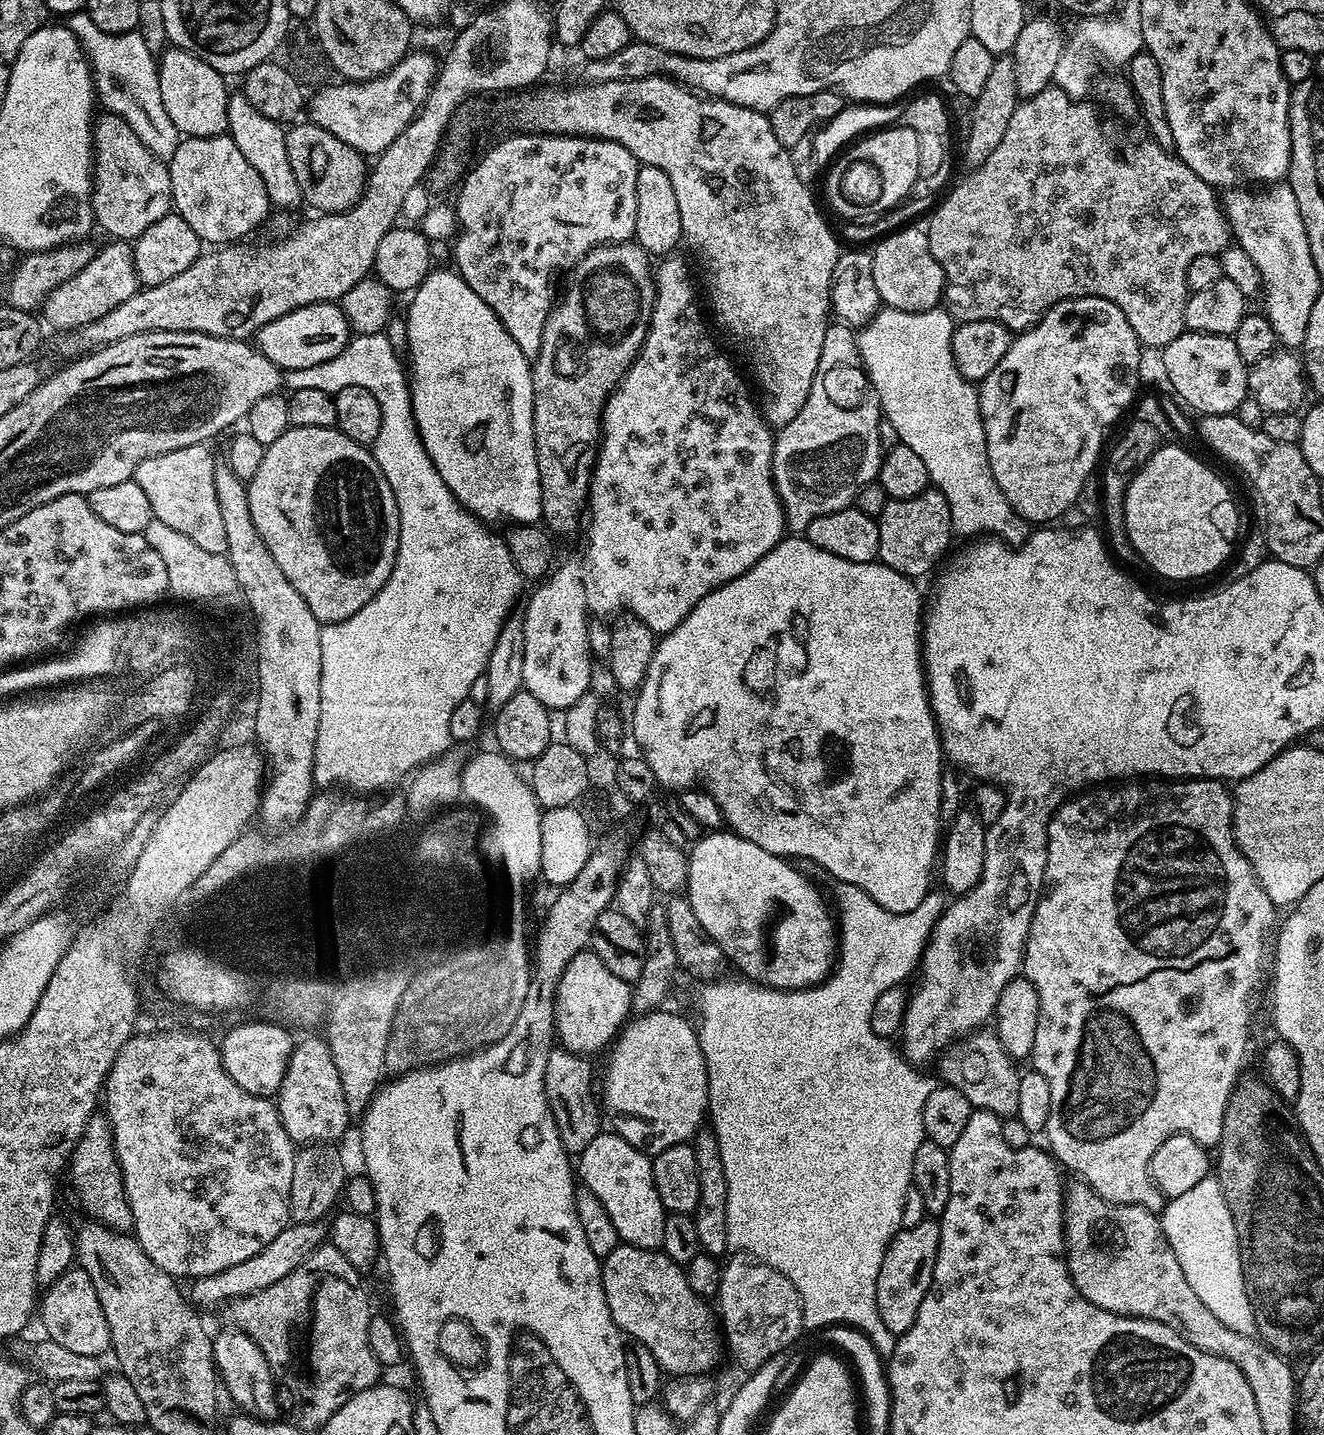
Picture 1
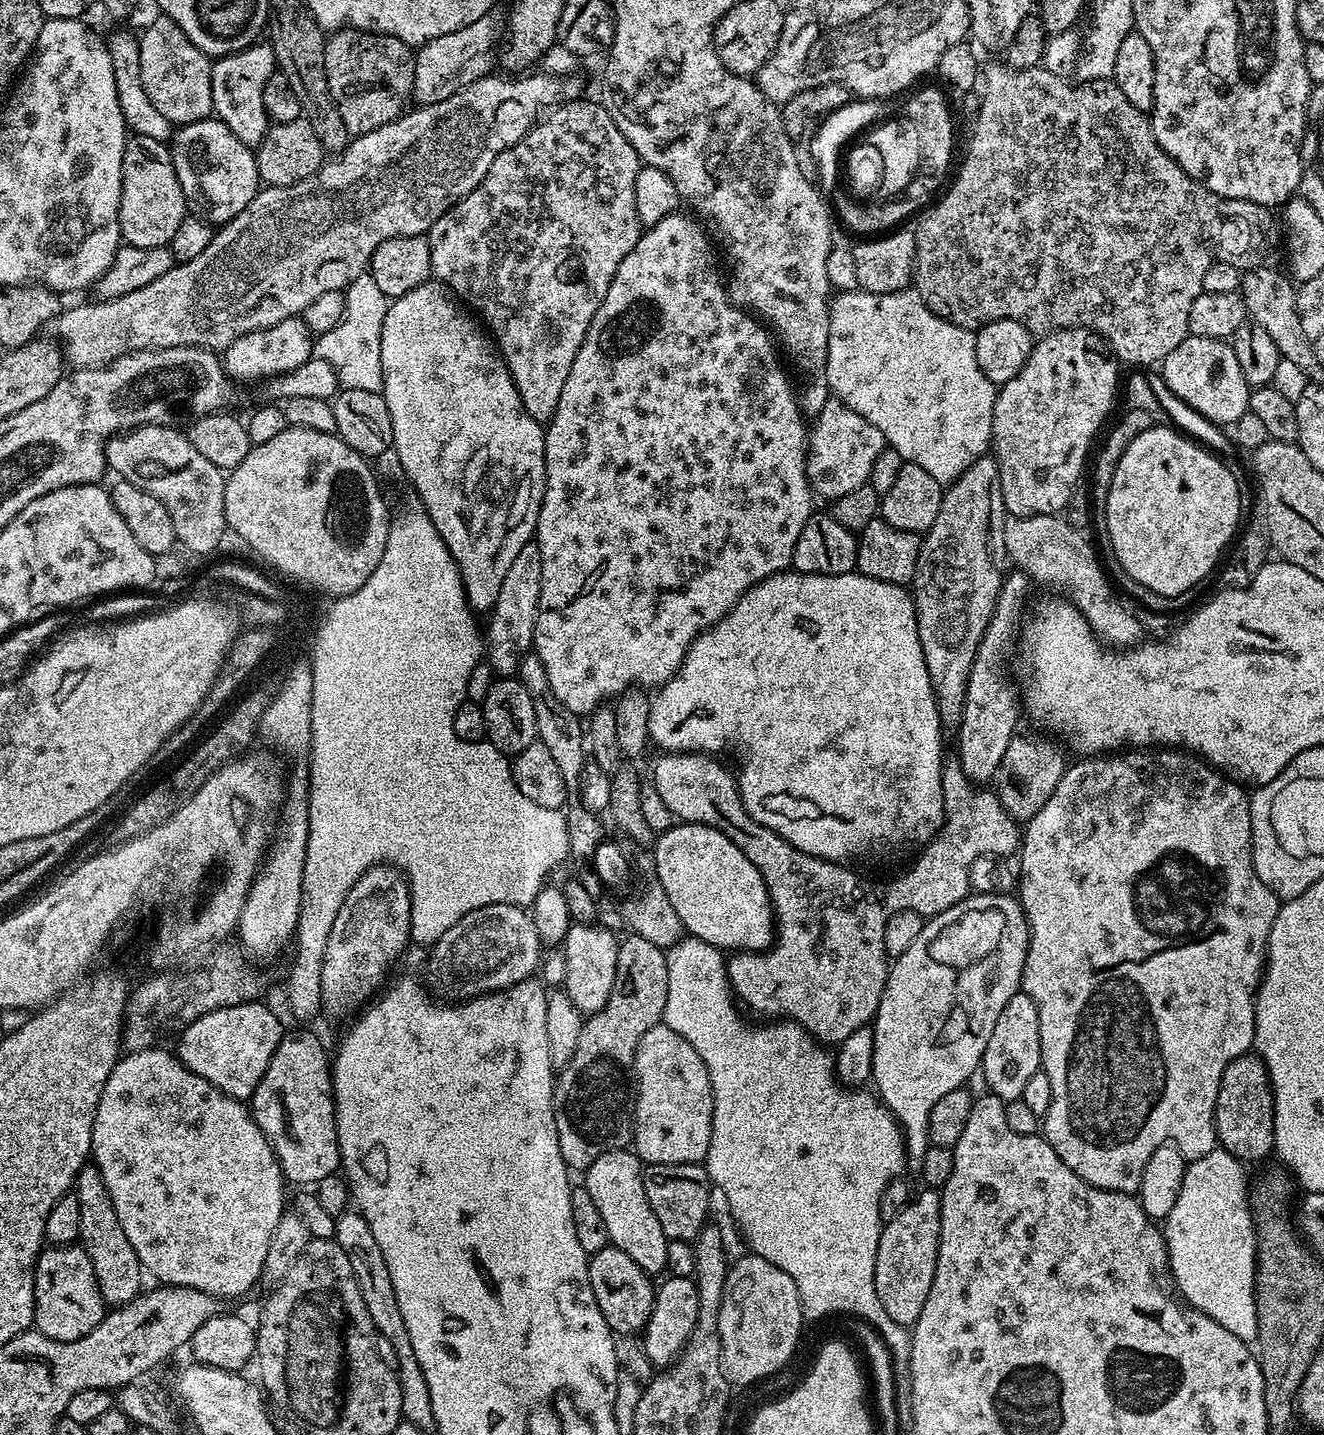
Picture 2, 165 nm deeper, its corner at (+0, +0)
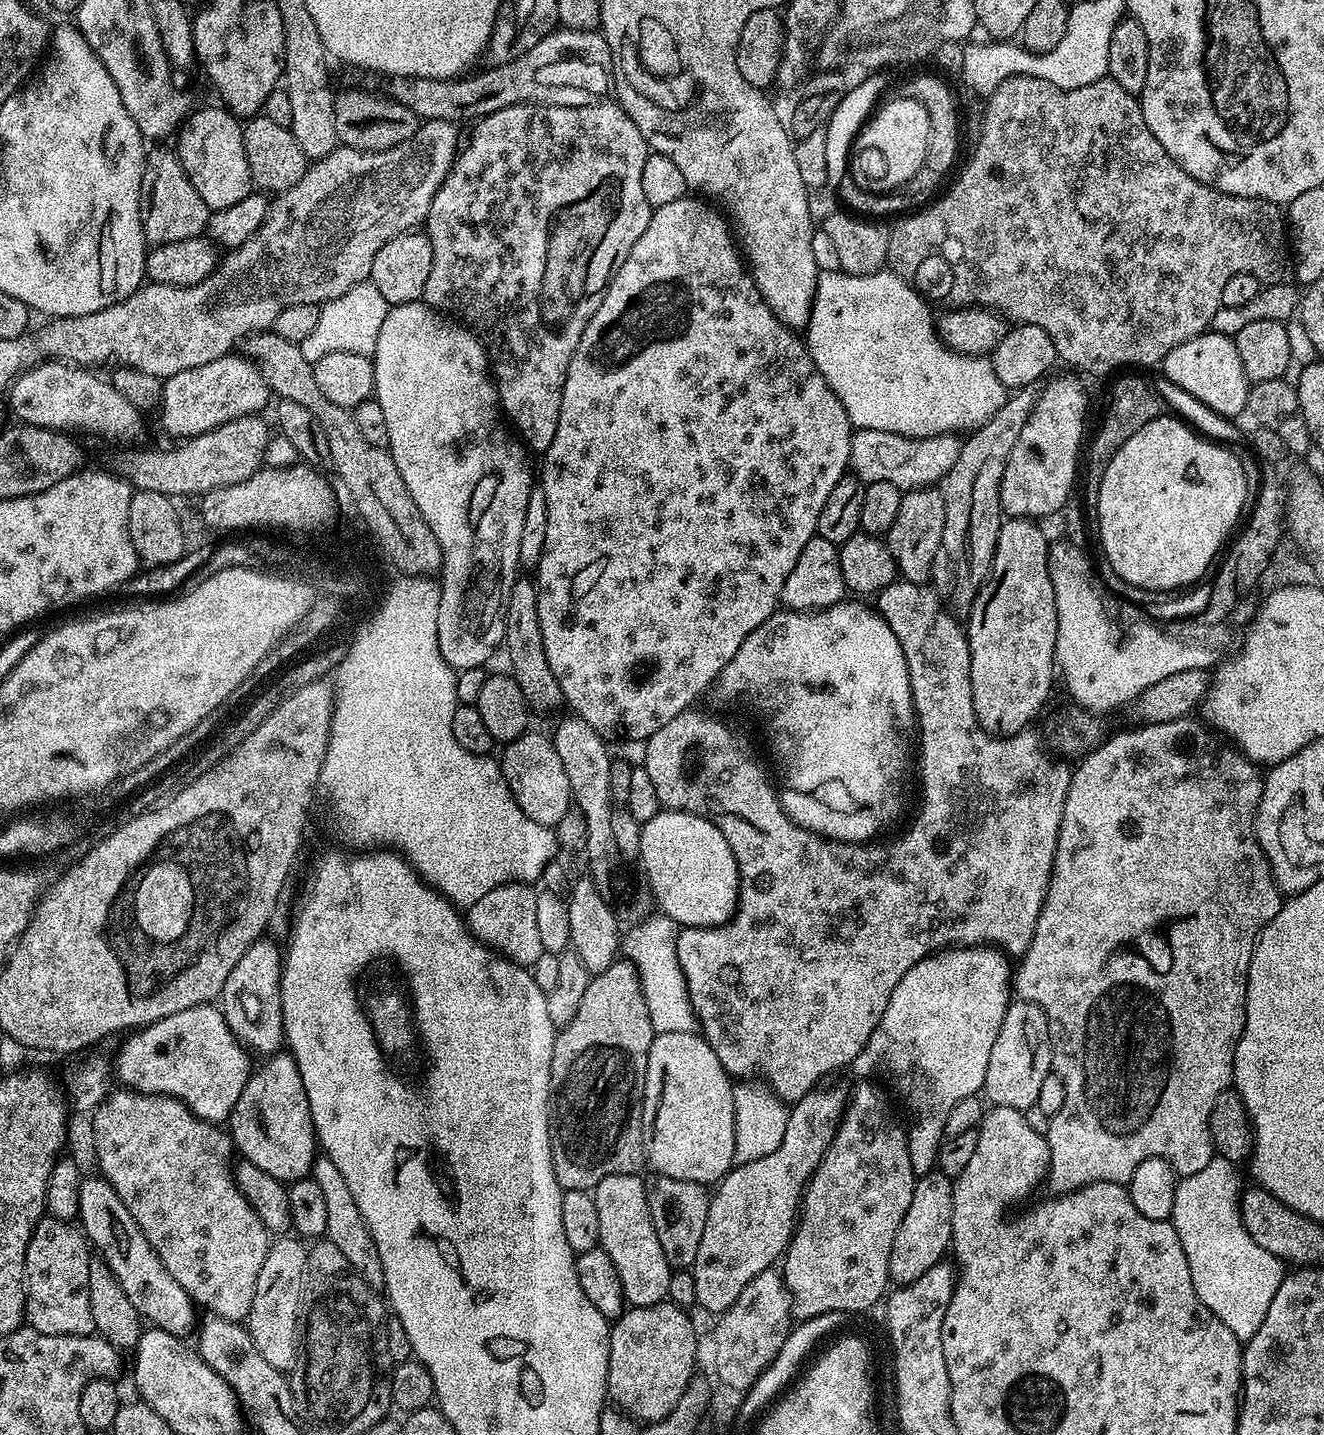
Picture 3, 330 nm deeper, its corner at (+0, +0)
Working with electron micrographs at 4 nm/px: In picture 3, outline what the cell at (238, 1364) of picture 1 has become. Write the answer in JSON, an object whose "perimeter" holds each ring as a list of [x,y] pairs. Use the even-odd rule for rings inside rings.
{"perimeter":[[[85,1175],[80,1182],[79,1227],[99,1259],[108,1264],[128,1298],[149,1325],[181,1338],[193,1335],[198,1324],[198,1308],[192,1297],[174,1282],[174,1274],[162,1266],[162,1258],[150,1246],[146,1234],[134,1222],[134,1214],[126,1210],[126,1202],[118,1198],[114,1186],[103,1175]],[[97,1248],[97,1249],[96,1249]],[[100,1251],[100,1252],[98,1252]]]}

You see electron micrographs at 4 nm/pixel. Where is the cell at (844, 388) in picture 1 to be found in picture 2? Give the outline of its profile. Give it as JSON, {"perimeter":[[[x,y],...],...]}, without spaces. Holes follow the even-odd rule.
{"perimeter":[[[829,398],[811,421],[808,434],[808,482],[813,493],[831,502],[842,498],[842,494],[850,494],[850,490],[858,490],[858,486],[868,483],[874,458],[882,454],[884,447],[884,435],[878,426],[870,426],[866,418],[850,410],[841,400]]]}

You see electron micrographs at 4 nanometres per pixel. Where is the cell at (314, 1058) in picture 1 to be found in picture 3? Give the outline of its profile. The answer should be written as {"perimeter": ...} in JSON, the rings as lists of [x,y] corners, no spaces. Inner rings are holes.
{"perimeter":[[[281,1050],[261,1064],[242,1086],[242,1094],[238,1094],[238,1102],[234,1102],[234,1110],[227,1118],[227,1131],[235,1151],[254,1162],[258,1170],[266,1170],[266,1174],[285,1182],[305,1179],[316,1161],[318,1141],[298,1062],[291,1052]]]}

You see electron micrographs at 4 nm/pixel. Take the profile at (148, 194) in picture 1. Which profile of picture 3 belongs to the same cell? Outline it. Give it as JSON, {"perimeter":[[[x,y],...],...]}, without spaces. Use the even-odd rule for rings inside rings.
{"perimeter":[[[156,146],[156,148],[147,153],[144,158],[144,173],[142,174],[142,190],[140,191],[140,217],[142,218],[142,230],[144,231],[144,239],[149,245],[155,246],[165,244],[166,242],[182,242],[182,238],[194,238],[195,236],[204,236],[207,226],[210,209],[206,206],[206,202],[202,202],[202,198],[198,194],[198,190],[194,190],[194,186],[190,182],[190,178],[184,173],[184,167],[180,164],[180,158],[176,155],[171,147],[160,148],[164,146]]]}

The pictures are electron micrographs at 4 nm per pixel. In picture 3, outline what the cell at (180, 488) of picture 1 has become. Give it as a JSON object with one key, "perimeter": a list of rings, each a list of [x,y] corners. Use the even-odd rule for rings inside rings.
{"perimeter":[[[45,359],[20,373],[12,381],[6,393],[6,399],[12,406],[12,412],[17,421],[33,424],[39,428],[55,428],[57,430],[70,430],[77,428],[80,432],[93,432],[96,436],[105,436],[108,440],[132,440],[140,432],[141,409],[136,408],[118,390],[114,390],[111,379],[95,376],[95,371],[84,366],[77,366],[59,360]]]}

